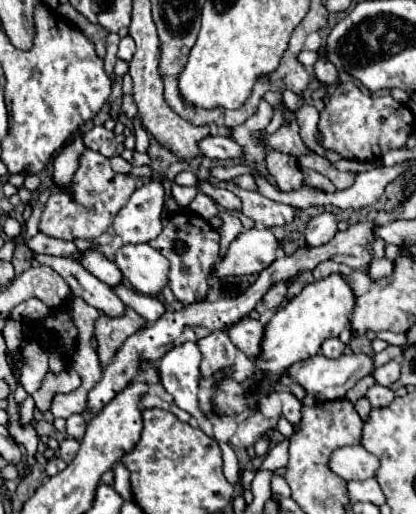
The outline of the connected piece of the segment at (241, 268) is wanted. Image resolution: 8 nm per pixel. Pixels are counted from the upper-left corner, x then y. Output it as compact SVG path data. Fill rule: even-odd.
M254 227L250 231L242 231L238 239L230 245L224 259L216 265L218 277L226 275L252 275L264 271L280 249L280 241L274 237L268 227Z

